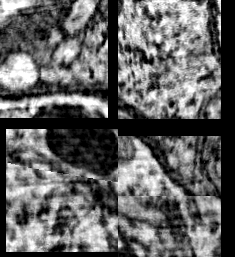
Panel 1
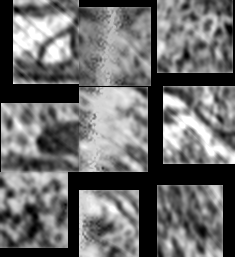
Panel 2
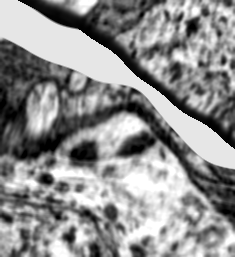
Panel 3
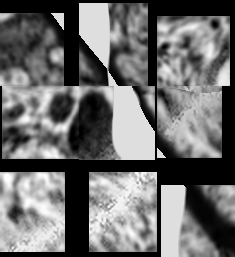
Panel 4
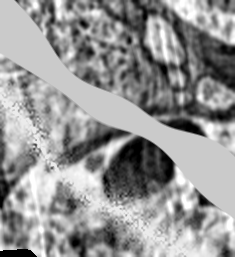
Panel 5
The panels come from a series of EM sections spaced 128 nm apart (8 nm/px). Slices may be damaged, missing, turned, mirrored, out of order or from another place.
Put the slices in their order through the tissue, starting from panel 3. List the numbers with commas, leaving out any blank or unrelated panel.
3, 5, 1, 4, 2

